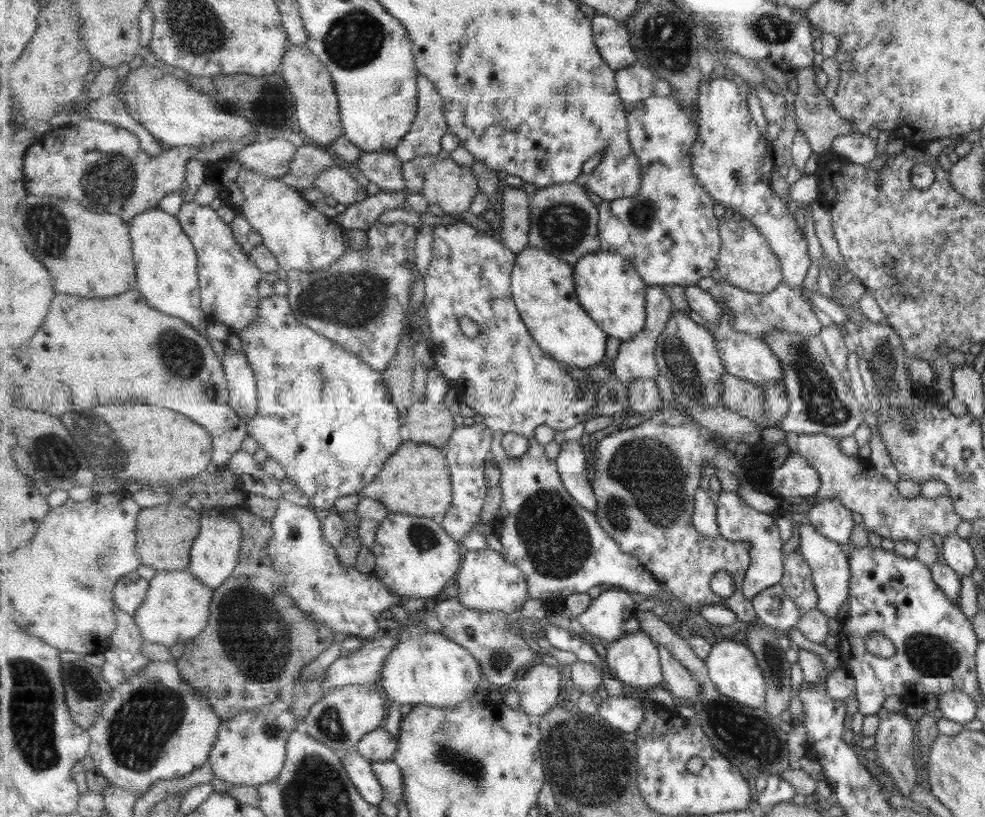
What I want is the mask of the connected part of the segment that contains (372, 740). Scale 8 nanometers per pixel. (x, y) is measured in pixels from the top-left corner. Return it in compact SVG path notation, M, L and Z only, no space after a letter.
M378 729L370 732L358 743L357 752L371 762L392 761L398 749L398 738L389 731Z

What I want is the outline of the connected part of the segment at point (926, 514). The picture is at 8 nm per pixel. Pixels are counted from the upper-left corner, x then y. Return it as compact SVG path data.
M797 434L797 454L803 456L811 468L818 470L821 484L815 498L839 499L847 510L861 515L860 524L867 532L875 533L880 538L915 544L921 538L932 542L933 534L937 534L941 540L945 540L949 534L955 533L958 523L962 521L946 495L933 499L920 494L913 498L902 497L895 485L874 469L868 459L848 457L841 453L839 439L822 434Z

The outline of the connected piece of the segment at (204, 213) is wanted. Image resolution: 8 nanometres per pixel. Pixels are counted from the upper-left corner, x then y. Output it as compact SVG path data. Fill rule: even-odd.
M188 196L177 217L198 252L202 307L210 322L225 323L234 334L249 329L251 323L259 319L258 306L262 298L258 287L265 274L251 260L248 247L239 244L229 223L224 222L213 208L201 206Z

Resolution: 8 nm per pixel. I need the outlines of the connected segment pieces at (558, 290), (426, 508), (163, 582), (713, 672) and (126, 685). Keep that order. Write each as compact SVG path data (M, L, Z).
M528 247L515 260L512 292L533 338L551 358L565 366L585 369L598 362L605 363L609 335L584 310L578 298L573 265L548 252Z
M405 439L362 496L380 500L390 512L441 519L454 504L450 462L444 449Z
M156 571L150 581L146 601L133 618L147 641L165 646L198 637L209 624L209 606L214 590L204 585L191 571Z
M723 640L713 642L710 655L706 658L709 676L723 696L732 698L745 706L761 709L766 704L766 675L759 666L754 651L745 643Z
M150 661L139 674L113 688L111 698L100 709L95 725L88 729L91 738L89 754L96 771L104 779L104 785L115 785L137 795L135 798L143 798L158 780L175 782L203 768L210 761L222 723L223 719L202 692L182 678L177 662Z

